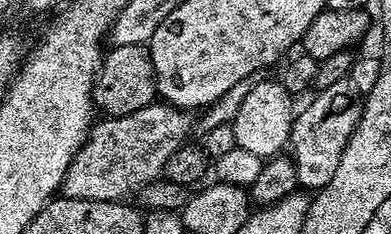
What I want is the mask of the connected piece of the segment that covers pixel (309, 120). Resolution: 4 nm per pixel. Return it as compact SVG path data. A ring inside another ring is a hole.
M343 78L327 89L316 92L314 99L305 108L296 112L293 131L289 134L288 146L293 147L291 158L297 170L297 186L309 193L316 193L335 177L343 149L347 149L349 138L359 125L363 106L363 95Z

